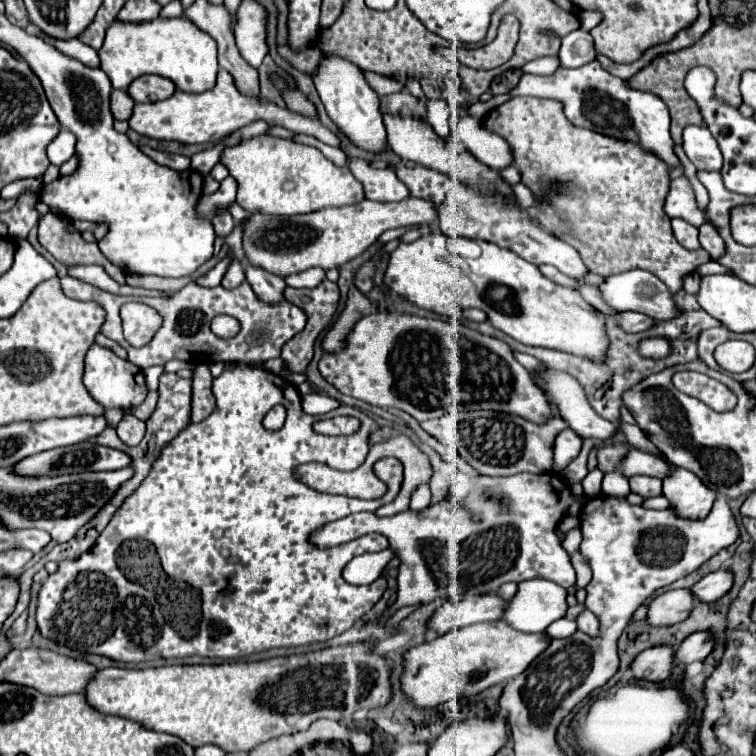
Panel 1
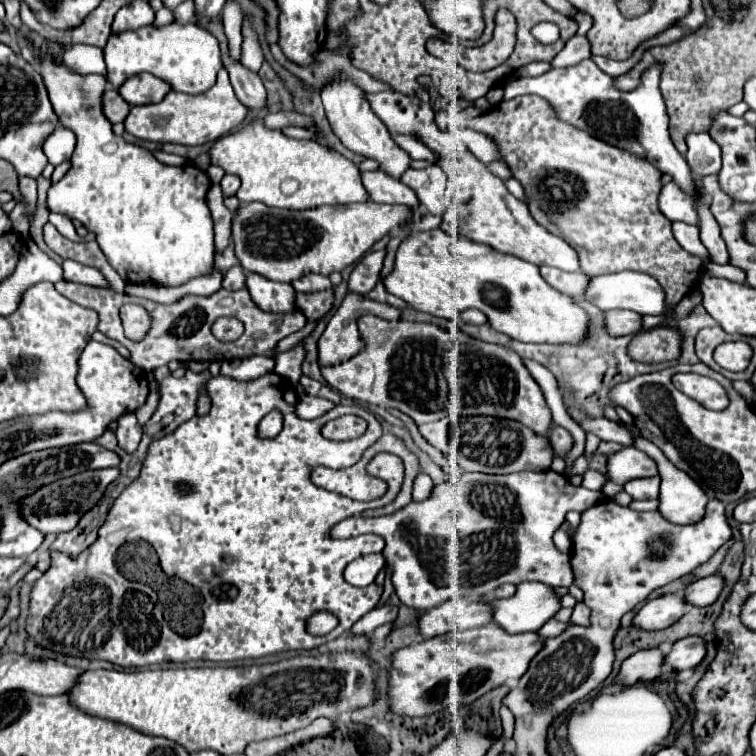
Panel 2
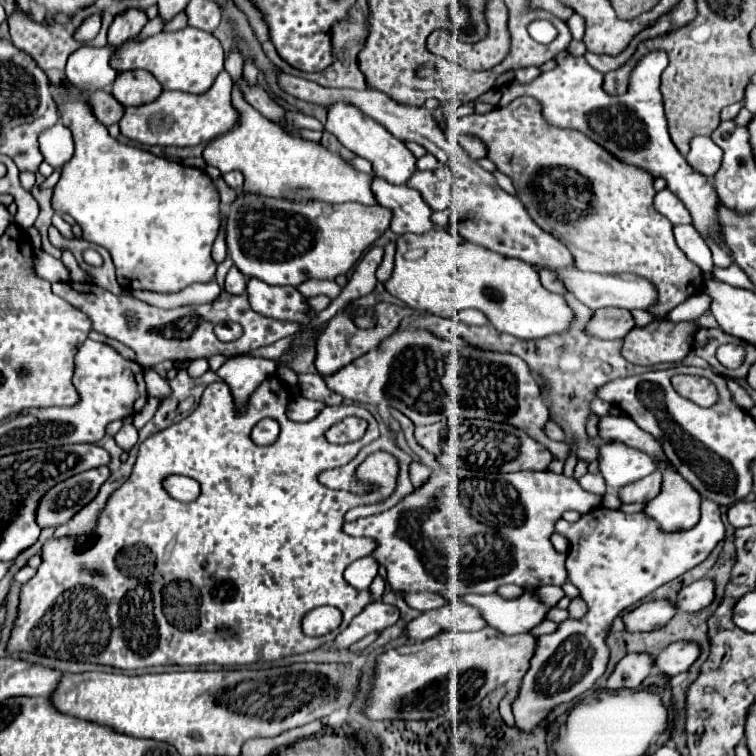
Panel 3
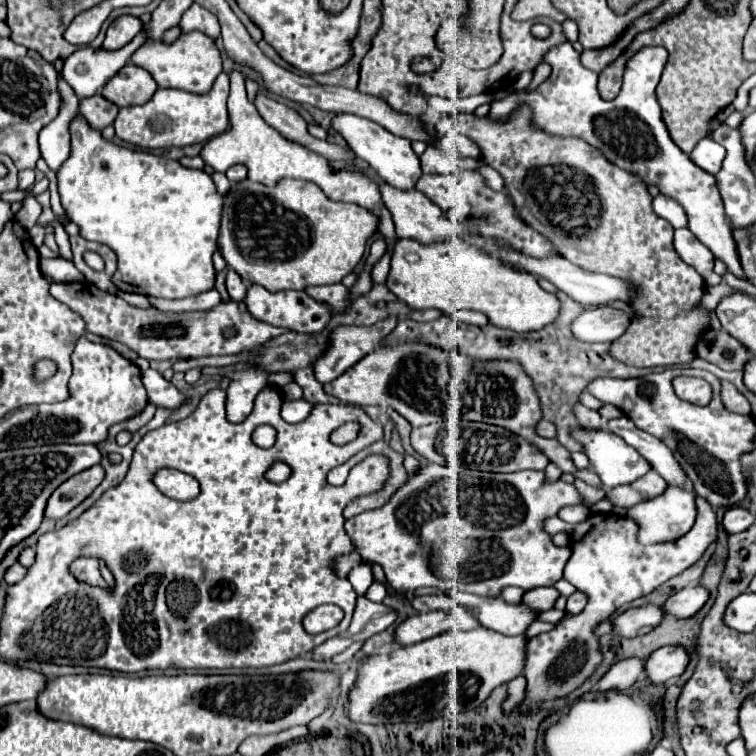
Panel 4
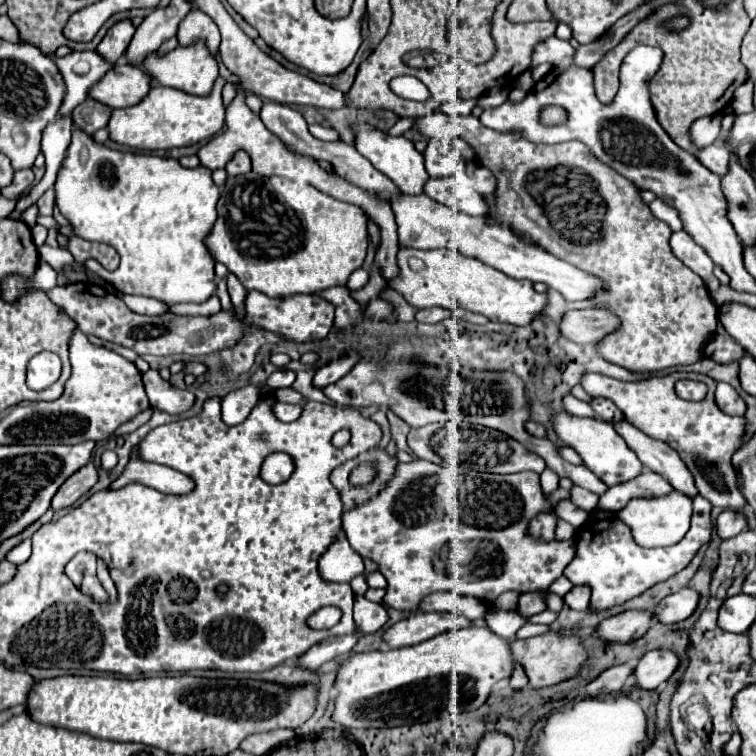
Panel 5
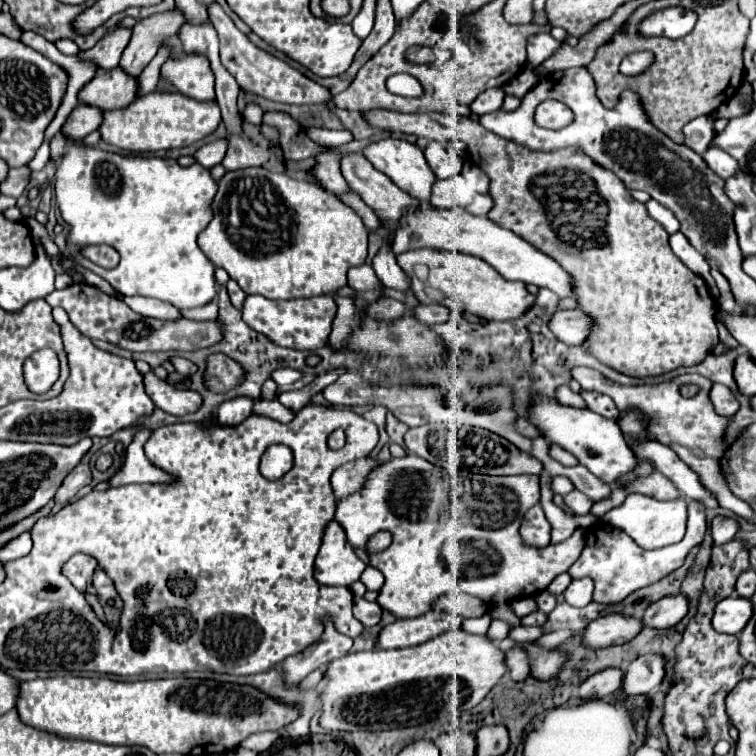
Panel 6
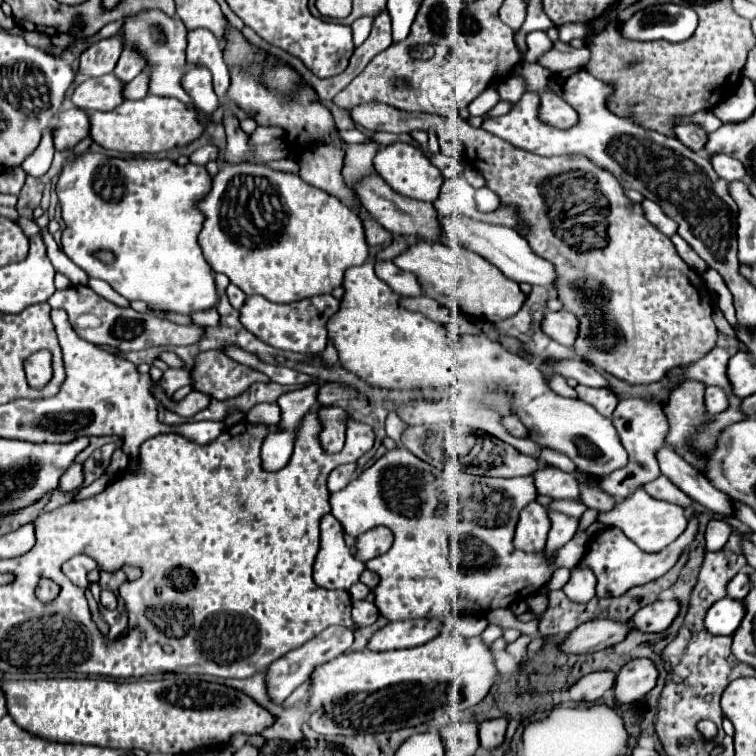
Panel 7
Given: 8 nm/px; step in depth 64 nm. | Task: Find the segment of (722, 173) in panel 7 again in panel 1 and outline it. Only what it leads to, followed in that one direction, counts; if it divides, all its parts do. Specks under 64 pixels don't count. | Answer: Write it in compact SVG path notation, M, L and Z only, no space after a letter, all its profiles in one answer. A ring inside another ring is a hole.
M686 126L682 132L682 148L698 170L722 168L722 152L706 126Z

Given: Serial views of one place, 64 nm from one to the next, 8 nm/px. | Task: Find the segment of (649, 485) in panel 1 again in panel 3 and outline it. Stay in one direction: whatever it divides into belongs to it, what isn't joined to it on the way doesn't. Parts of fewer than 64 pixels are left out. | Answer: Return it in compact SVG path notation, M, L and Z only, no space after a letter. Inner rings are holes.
M656 470L656 472L652 472L646 478L640 478L640 480L632 482L632 484L626 484L620 490L620 498L622 498L624 504L630 504L630 502L648 502L648 500L658 496L660 486L662 486L662 474Z

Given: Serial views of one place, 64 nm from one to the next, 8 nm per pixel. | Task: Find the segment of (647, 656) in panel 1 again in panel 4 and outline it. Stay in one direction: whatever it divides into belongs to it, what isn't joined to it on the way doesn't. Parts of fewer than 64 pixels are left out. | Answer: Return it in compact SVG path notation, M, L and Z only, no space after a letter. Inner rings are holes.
M624 658L616 666L604 674L604 678L596 684L598 690L626 690L634 686L634 682L644 674L644 660L640 658Z

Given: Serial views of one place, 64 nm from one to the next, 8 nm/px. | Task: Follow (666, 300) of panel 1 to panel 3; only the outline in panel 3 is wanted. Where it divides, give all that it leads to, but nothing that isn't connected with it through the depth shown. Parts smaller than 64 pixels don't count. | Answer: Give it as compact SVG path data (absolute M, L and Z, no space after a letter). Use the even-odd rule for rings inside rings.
M558 268L554 270L562 282L566 284L566 288L580 300L584 302L588 308L598 310L598 308L626 308L626 310L650 310L656 300L658 300L658 292L656 286L636 274L592 274L592 272L582 272L578 268Z

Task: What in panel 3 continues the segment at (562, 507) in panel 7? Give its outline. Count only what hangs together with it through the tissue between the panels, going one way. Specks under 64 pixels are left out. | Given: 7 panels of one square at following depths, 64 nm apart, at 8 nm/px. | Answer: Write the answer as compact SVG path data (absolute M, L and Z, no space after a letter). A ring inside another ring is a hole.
M586 474L586 476L582 476L580 480L580 486L584 488L584 490L588 490L588 492L594 492L594 494L600 494L600 496L604 496L606 494L606 484L604 484L604 478L600 476L600 474Z

